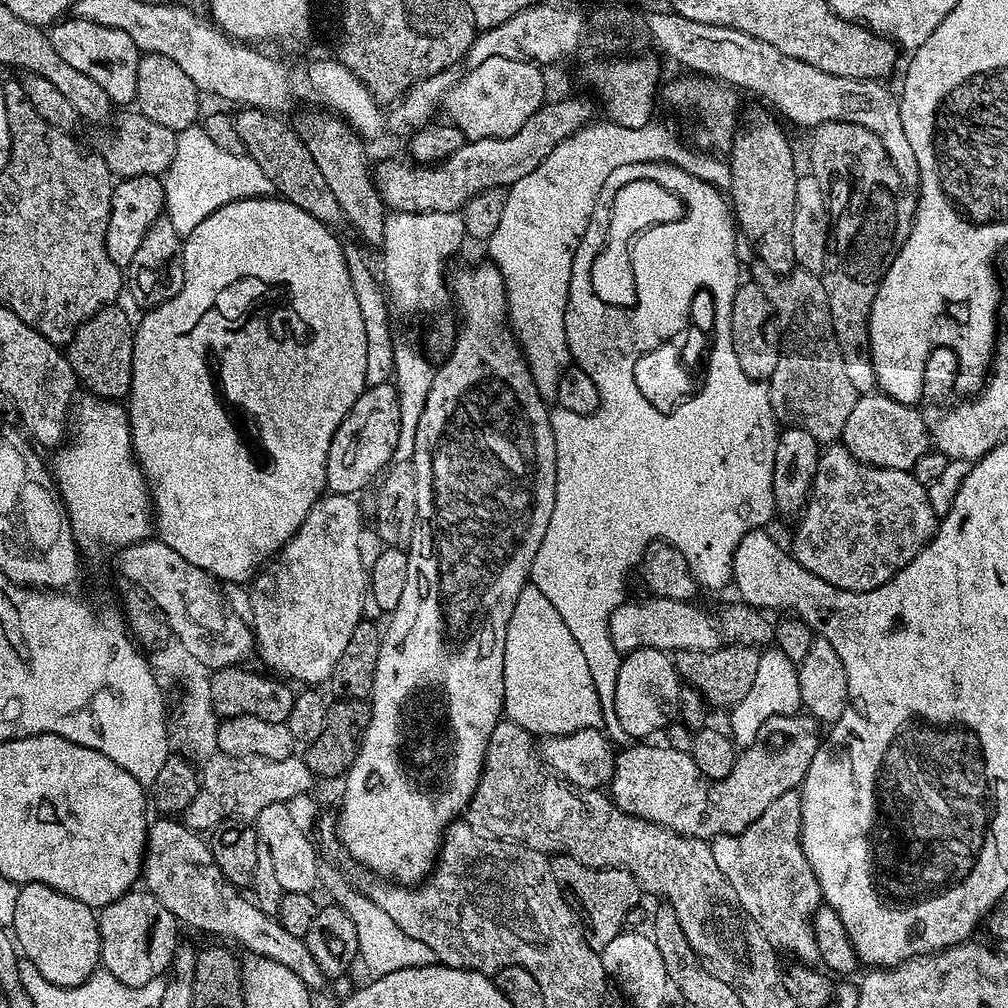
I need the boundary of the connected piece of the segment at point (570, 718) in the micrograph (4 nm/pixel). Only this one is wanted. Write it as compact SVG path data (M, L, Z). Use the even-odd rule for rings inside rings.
M531 582L525 584L518 602L514 602L514 614L510 614L510 626L506 626L504 643L504 711L503 715L536 738L574 736L601 727L602 717L598 692L594 690L594 680L590 678L590 666L578 647L578 642L570 635L562 614L554 610L550 598L538 590Z

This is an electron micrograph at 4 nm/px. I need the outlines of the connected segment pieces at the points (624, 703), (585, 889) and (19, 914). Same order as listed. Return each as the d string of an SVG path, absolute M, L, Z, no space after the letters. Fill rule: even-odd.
M639 648L627 653L621 659L618 682L615 683L615 714L619 729L632 736L630 738L640 740L651 737L648 735L662 729L672 718L674 720L677 717L681 687L679 672L669 653L653 648Z
M559 854L553 855L550 863L554 878L560 883L561 889L571 897L575 907L582 913L582 920L588 931L586 939L589 946L602 949L606 942L611 942L618 933L625 931L627 924L624 923L627 922L632 907L642 897L640 883L625 868L591 868L574 858Z
M26 884L21 887L10 928L23 959L32 962L42 977L54 986L76 987L86 982L101 963L97 913L89 904L78 902L45 884Z

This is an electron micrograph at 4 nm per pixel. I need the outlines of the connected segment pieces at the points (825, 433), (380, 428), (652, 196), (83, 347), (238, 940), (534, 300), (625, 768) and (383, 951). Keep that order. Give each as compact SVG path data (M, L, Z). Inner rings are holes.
M759 262L753 265L752 280L760 287L759 295L772 301L782 329L778 366L767 381L777 425L806 430L824 446L839 441L857 395L877 391L872 355L864 339L874 294L856 294L854 322L851 318L832 320L824 281L817 273L796 268L787 276L779 276L770 266ZM828 376L832 376L832 388Z
M386 383L365 388L358 402L350 406L346 418L342 418L338 430L334 430L334 438L326 454L327 491L338 496L360 494L372 479L375 481L389 467L397 442L398 404L395 387Z
M660 181L630 182L618 190L617 197L611 204L610 226L606 242L600 250L596 264L596 288L600 288L600 296L608 292L608 288L620 288L620 284L632 284L631 273L628 272L627 243L629 236L635 231L652 228L654 225L676 221L684 215L684 204L671 194Z
M109 306L95 312L74 334L66 346L66 355L73 367L77 381L84 384L89 393L101 400L123 401L132 385L132 337L134 320L120 306Z
M156 818L148 828L148 844L142 861L143 887L186 929L197 928L212 936L225 936L233 945L245 944L249 953L282 962L294 970L309 989L317 990L326 983L324 972L314 962L314 954L303 938L282 930L279 920L255 908L236 887L229 884L214 862L209 841L176 818Z
M601 119L601 124L589 122L579 128L570 138L558 142L542 163L535 170L530 170L526 178L518 178L511 188L507 189L506 206L502 210L502 222L498 222L498 230L490 234L486 242L487 259L502 274L502 282L506 288L508 299L508 323L530 370L530 378L534 378L534 386L538 386L538 394L545 402L555 401L558 394L558 382L562 382L562 374L573 363L570 346L566 338L566 310L570 294L570 274L574 266L574 254L582 242L582 234L586 234L586 226L590 226L590 218L594 214L594 206L602 194L602 186L606 186L606 178L618 170L618 166L631 164L675 164L701 180L716 185L721 190L732 187L732 165L727 159L716 161L715 155L704 150L691 152L674 133L663 128L657 122L649 122L641 128L618 126L611 120ZM532 222L548 222L548 226L532 226Z
M807 714L775 716L762 722L758 738L754 738L754 742L737 755L730 774L721 780L708 780L687 751L679 752L676 748L648 744L652 742L632 742L629 748L624 748L621 752L619 749L615 753L610 777L612 783L610 799L626 814L669 828L679 836L693 836L709 842L718 836L739 836L754 822L758 822L762 814L766 814L770 802L782 798L782 794L797 791L803 785L806 770L810 770L810 762L814 762L814 754L820 748L822 739L820 728L818 721Z
M328 862L321 863L318 870L318 884L321 889L324 887L332 895L331 903L335 907L346 910L350 922L354 922L354 931L358 934L358 950L360 951L358 960L361 965L364 963L369 977L385 976L394 974L394 970L410 970L437 963L434 950L430 950L430 946L426 946L426 942L418 942L418 938L410 938L410 934L406 934L406 930L399 928L390 919L390 914L386 914L386 910L374 906L374 902L370 902L370 898L365 896L363 891L351 888L328 865Z

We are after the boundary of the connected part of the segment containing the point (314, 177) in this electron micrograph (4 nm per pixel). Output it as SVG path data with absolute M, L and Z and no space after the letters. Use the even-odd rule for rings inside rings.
M247 106L239 109L240 113L235 113L234 123L238 130L238 138L242 138L242 146L247 159L266 178L270 178L273 189L283 199L294 202L306 214L318 218L323 224L336 226L341 223L342 217L338 198L334 198L330 185L326 178L322 178L322 170L318 170L318 165L314 163L314 158L310 158L310 150L306 150L304 137L299 131L296 132L284 120L279 120L279 115L265 112L262 108L249 108Z

